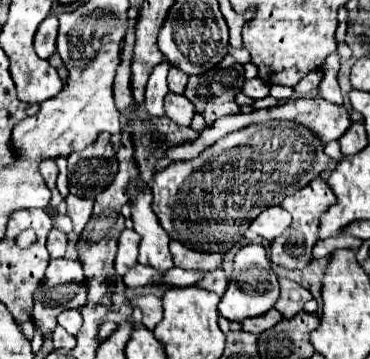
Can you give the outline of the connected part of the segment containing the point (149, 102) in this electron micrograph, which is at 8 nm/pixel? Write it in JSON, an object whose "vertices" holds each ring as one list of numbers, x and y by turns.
{"vertices":[[163,62,153,68,149,82,147,82,147,92,145,92,145,110,151,116,163,116,163,98,169,92,167,88,167,70,169,64]]}

